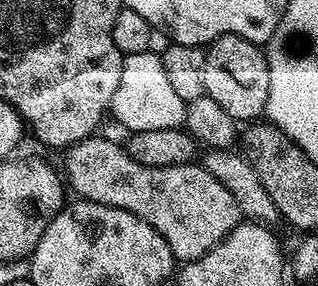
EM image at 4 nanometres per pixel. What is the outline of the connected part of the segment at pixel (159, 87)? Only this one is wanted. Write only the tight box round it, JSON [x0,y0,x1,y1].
[109,50,187,133]

